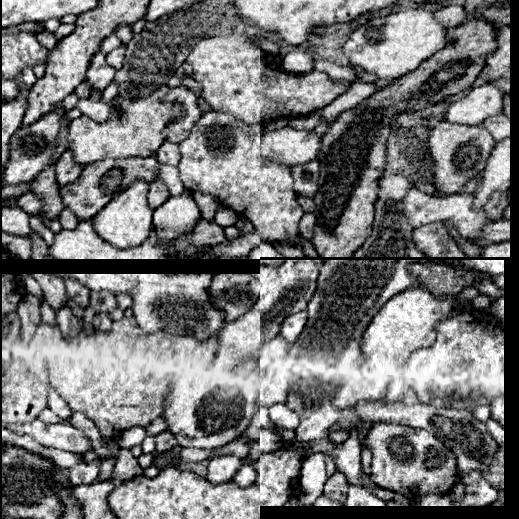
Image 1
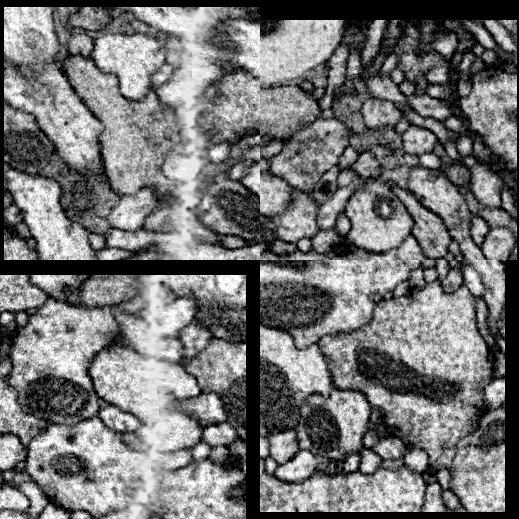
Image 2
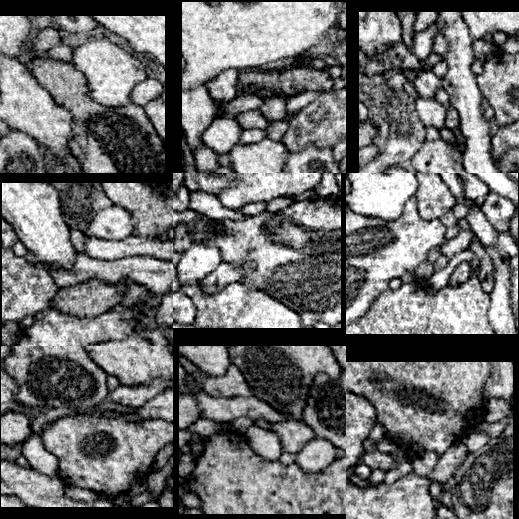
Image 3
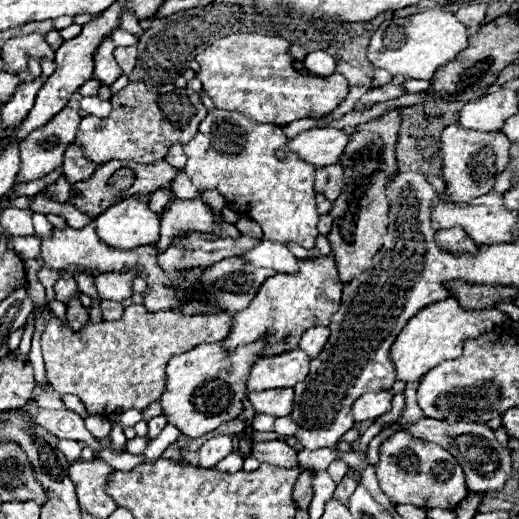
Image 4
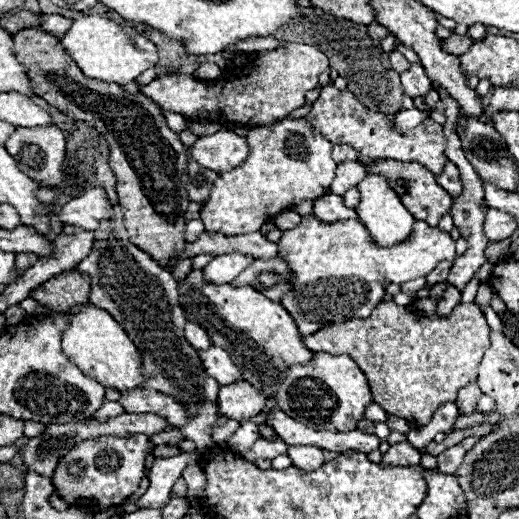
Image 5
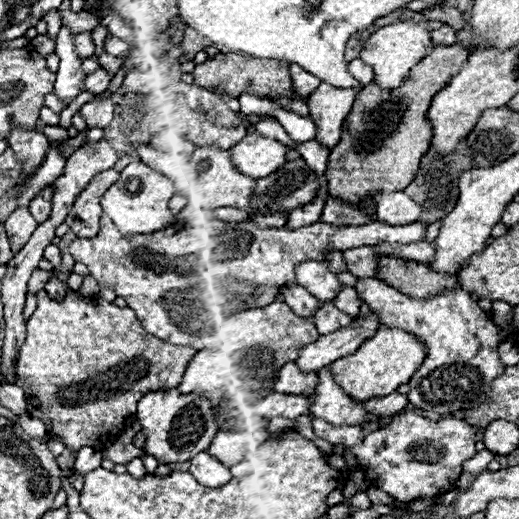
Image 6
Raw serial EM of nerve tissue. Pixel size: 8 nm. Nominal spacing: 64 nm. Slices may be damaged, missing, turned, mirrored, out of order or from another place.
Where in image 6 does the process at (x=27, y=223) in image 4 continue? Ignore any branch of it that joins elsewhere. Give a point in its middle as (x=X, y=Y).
(x=20, y=226)

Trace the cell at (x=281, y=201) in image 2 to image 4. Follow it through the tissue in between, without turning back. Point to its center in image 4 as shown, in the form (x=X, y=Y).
(x=322, y=147)

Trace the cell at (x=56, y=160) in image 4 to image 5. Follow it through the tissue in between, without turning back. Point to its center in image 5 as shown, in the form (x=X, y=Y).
(x=483, y=147)

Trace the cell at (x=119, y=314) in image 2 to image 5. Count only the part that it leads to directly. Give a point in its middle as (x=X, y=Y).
(x=215, y=362)

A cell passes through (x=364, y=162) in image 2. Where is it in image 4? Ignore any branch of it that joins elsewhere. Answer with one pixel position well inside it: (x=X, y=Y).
(x=176, y=157)

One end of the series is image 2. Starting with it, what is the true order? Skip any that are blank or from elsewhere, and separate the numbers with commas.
2, 6, 3, 5, 1, 4

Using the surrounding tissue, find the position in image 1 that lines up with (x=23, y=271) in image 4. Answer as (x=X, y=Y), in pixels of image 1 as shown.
(x=17, y=284)

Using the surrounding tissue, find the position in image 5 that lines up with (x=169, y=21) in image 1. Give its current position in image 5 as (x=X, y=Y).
(x=343, y=23)

